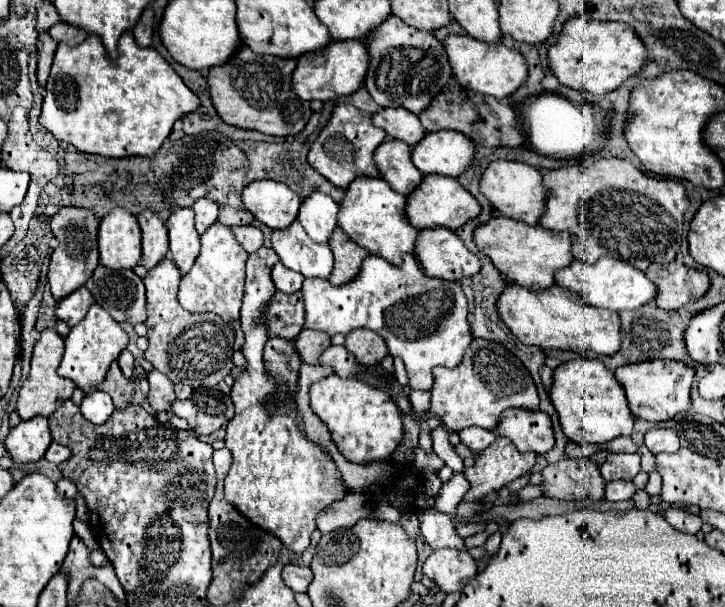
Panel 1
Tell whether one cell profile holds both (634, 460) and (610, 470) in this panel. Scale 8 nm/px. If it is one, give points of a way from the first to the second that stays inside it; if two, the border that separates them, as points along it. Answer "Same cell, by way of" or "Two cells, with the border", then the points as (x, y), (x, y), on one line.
Same cell, by way of (622, 466)

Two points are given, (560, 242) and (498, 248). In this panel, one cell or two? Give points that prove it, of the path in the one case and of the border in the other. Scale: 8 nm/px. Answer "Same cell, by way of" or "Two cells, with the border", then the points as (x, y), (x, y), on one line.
Same cell, by way of (526, 253), (501, 253)

